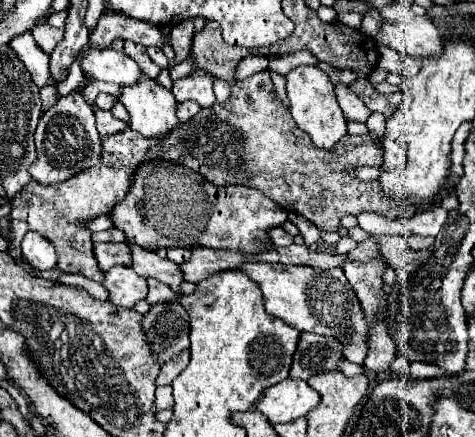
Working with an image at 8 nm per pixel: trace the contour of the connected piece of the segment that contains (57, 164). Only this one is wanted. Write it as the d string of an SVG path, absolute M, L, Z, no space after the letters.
M71 92L53 104L47 112L43 112L39 126L35 130L35 146L37 146L37 158L29 166L29 174L35 182L53 186L59 184L73 174L91 168L101 162L101 142L99 132L95 128L95 116L93 108L85 102L83 94Z

